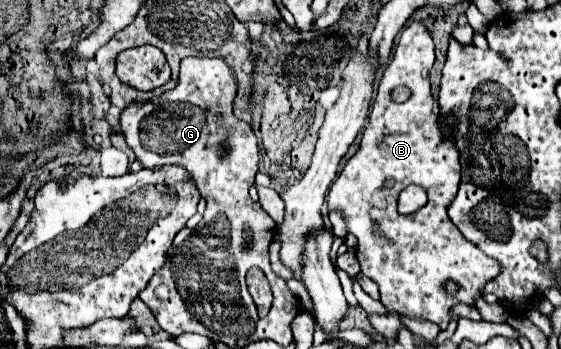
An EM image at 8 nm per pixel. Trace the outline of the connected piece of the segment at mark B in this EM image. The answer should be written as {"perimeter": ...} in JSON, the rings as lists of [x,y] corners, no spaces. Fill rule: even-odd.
{"perimeter":[[[411,22],[395,48],[393,60],[385,66],[383,78],[379,82],[377,98],[371,106],[369,122],[363,130],[363,138],[359,144],[359,150],[345,160],[343,170],[339,178],[333,182],[327,204],[329,208],[341,208],[347,220],[347,230],[353,232],[359,240],[357,244],[357,260],[361,264],[361,274],[371,278],[381,292],[381,304],[387,310],[397,310],[399,314],[413,318],[413,320],[429,320],[439,324],[441,330],[445,330],[451,322],[451,310],[457,304],[469,304],[475,306],[475,298],[481,296],[481,288],[499,276],[501,268],[497,260],[485,256],[481,250],[477,250],[469,240],[465,240],[455,228],[455,224],[447,216],[447,208],[453,202],[453,196],[457,196],[457,184],[461,180],[461,162],[459,152],[455,146],[455,136],[443,134],[443,116],[435,114],[435,100],[431,94],[429,84],[429,70],[435,62],[435,44],[433,36],[427,30],[423,22]],[[397,86],[407,86],[411,90],[411,98],[403,104],[397,104],[391,100],[391,92]],[[409,184],[419,184],[425,188],[429,200],[423,208],[419,208],[413,214],[399,214],[397,210],[397,198],[401,190],[405,190]],[[373,224],[379,224],[379,236],[373,234]],[[445,280],[459,282],[461,290],[455,296],[449,296],[443,292]]]}

